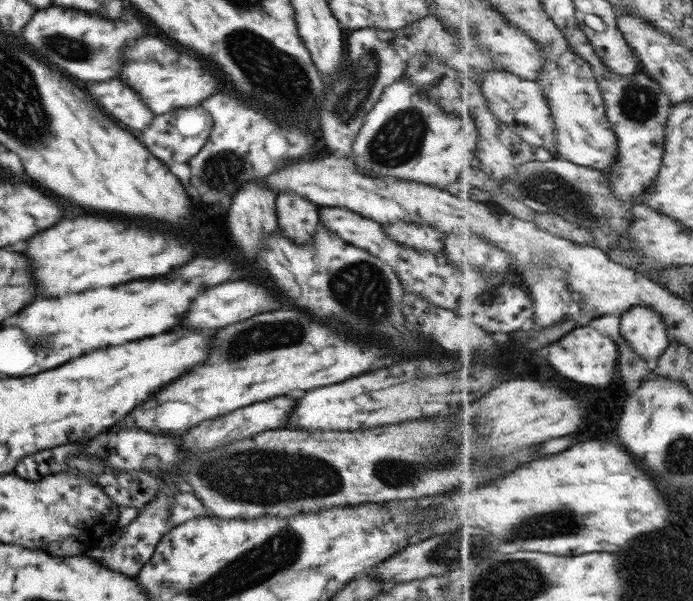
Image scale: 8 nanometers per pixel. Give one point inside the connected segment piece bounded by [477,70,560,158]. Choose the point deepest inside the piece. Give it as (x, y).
(522, 104)

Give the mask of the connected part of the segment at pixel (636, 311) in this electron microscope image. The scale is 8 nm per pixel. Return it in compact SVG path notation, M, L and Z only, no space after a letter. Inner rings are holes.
M637 305L622 315L621 334L632 350L644 360L660 358L669 347L668 328L657 311Z

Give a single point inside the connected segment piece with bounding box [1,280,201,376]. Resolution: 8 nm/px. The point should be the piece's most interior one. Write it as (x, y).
(59, 329)

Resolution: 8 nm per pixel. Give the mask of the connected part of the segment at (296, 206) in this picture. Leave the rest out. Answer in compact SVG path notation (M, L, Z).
M279 194L274 200L278 230L295 244L312 240L317 226L317 206L301 200L295 194Z

